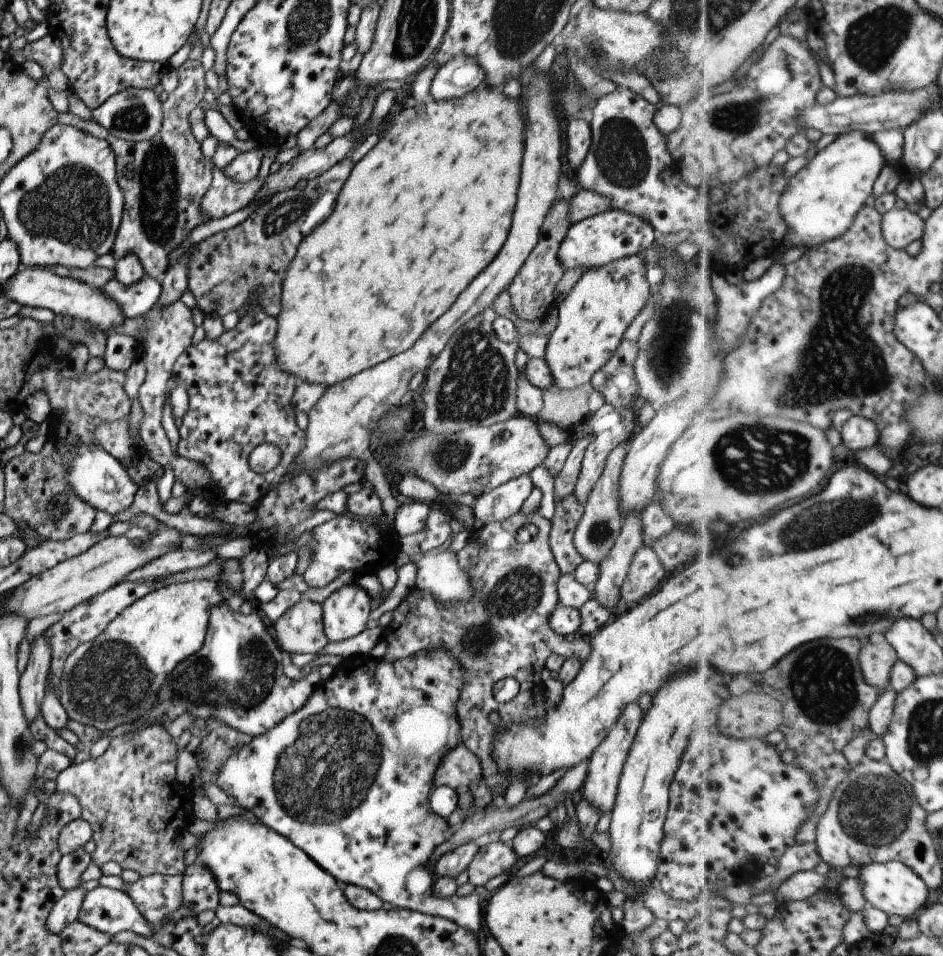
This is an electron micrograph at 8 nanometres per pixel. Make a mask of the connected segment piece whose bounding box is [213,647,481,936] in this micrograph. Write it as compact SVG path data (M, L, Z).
M439 647L434 651L415 651L405 658L389 662L371 655L353 655L343 660L333 674L317 683L308 696L307 702L294 713L286 716L262 735L252 737L249 744L243 745L236 754L232 754L218 772L217 785L228 797L236 800L236 806L251 811L261 824L277 834L284 836L297 848L300 848L315 864L319 864L327 874L331 874L337 882L355 884L369 892L373 892L382 902L389 902L392 907L419 911L431 916L443 917L452 920L456 925L471 931L475 936L479 931L481 897L476 893L457 896L453 893L445 898L432 895L432 884L436 878L434 866L428 865L430 857L442 842L451 835L447 822L438 814L429 814L427 810L427 794L433 786L433 779L439 763L460 743L460 726L456 717L455 703L459 698L460 689L464 685L464 670L455 662L455 657L445 649Z

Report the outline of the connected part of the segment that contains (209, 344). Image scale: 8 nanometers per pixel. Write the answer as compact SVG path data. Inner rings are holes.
M249 305L238 317L237 324L224 330L216 339L204 337L197 344L190 344L175 359L170 376L174 384L186 388L188 407L182 416L175 452L180 457L199 463L208 474L214 501L243 502L252 507L268 490L275 488L284 473L288 472L296 454L304 447L304 432L297 427L292 396L296 379L283 372L276 363L274 338L277 330L276 317L266 315L259 305ZM263 442L280 450L280 459L270 474L255 473L248 465L251 451Z

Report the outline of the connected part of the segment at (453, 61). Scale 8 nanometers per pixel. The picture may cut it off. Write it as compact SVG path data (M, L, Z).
M465 54L453 55L436 70L430 82L430 99L458 99L483 84L484 68L475 59Z

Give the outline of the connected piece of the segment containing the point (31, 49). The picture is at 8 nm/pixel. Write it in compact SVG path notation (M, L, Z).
M49 33L36 41L26 43L22 52L25 60L33 60L43 68L42 78L46 78L49 71L60 69L63 51L60 42Z

